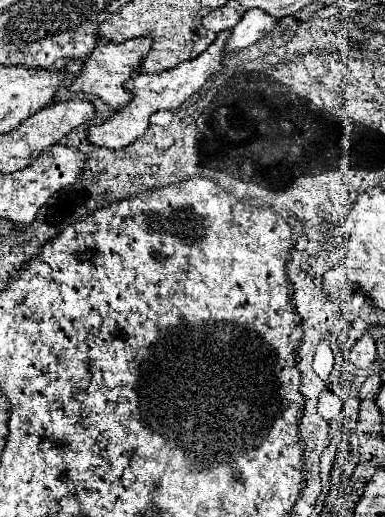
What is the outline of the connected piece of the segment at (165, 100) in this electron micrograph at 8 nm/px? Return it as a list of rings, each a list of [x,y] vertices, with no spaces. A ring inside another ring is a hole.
[[[223,30],[217,34],[217,40],[201,54],[197,56],[195,60],[189,60],[189,62],[183,62],[179,64],[177,68],[171,68],[171,70],[165,70],[165,72],[157,72],[157,74],[139,74],[135,76],[133,80],[129,80],[127,88],[133,94],[133,100],[121,108],[113,118],[109,118],[107,122],[103,122],[101,126],[91,126],[89,132],[87,132],[87,138],[91,144],[95,146],[105,146],[105,148],[125,148],[129,146],[131,142],[135,142],[135,138],[139,138],[147,126],[149,126],[149,118],[153,112],[159,112],[159,110],[175,110],[179,108],[185,100],[189,100],[215,72],[219,72],[227,60],[227,56],[231,56],[233,52],[227,54],[225,50],[225,44],[231,36],[231,30]]]

